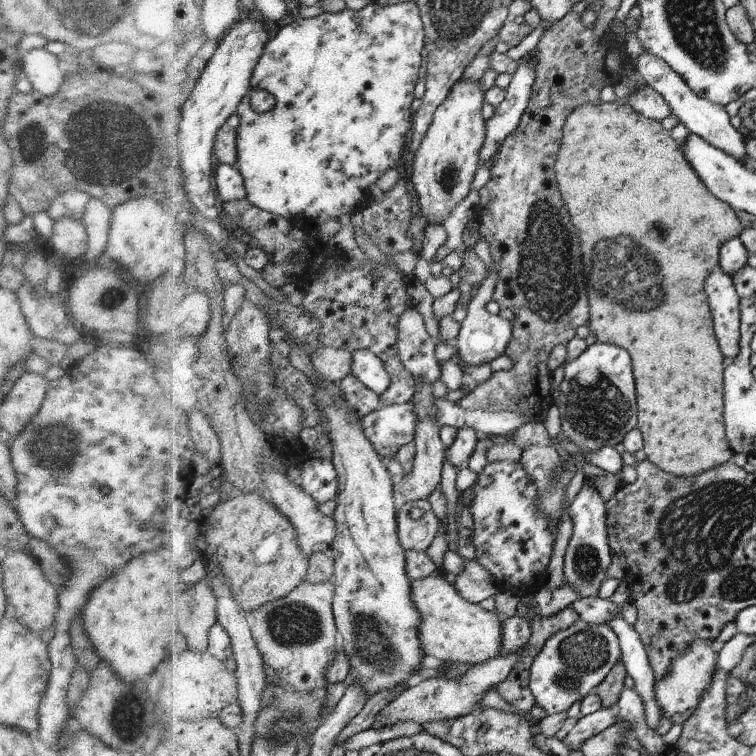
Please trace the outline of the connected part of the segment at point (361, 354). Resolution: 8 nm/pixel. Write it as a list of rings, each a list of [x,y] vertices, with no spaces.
[[[360,349],[354,353],[353,374],[366,386],[382,396],[392,384],[392,376],[387,365],[375,352],[370,349]]]

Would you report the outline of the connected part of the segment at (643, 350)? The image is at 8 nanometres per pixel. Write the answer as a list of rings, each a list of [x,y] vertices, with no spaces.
[[[615,101],[598,104],[584,103],[568,115],[568,128],[563,128],[564,152],[559,152],[555,164],[559,191],[564,192],[564,204],[572,212],[572,224],[580,228],[580,238],[584,244],[585,272],[588,275],[588,296],[591,297],[591,319],[587,324],[591,332],[601,343],[610,343],[628,352],[632,352],[632,364],[636,364],[636,392],[640,396],[640,428],[647,460],[667,473],[679,477],[693,477],[706,472],[712,467],[724,464],[732,458],[732,449],[727,440],[723,419],[723,372],[726,360],[722,349],[716,342],[712,315],[709,309],[704,283],[710,273],[718,266],[721,247],[727,240],[739,238],[742,224],[729,204],[716,198],[691,164],[684,156],[679,145],[670,132],[659,121],[652,120],[637,113],[630,104],[618,106]]]

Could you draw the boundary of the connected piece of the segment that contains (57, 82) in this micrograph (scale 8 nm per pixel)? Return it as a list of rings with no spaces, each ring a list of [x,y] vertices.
[[[36,48],[23,54],[22,67],[33,90],[50,97],[54,96],[62,82],[64,73],[58,66],[59,59],[45,48]]]

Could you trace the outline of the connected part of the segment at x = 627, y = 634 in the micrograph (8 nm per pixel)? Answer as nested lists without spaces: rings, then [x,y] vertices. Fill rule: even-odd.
[[[622,615],[613,616],[609,624],[614,632],[618,634],[620,645],[623,647],[623,659],[621,660],[627,674],[635,682],[635,691],[641,696],[644,708],[645,719],[650,729],[654,731],[660,724],[661,708],[656,702],[653,682],[655,676],[649,658],[640,640],[636,629],[630,625]]]

